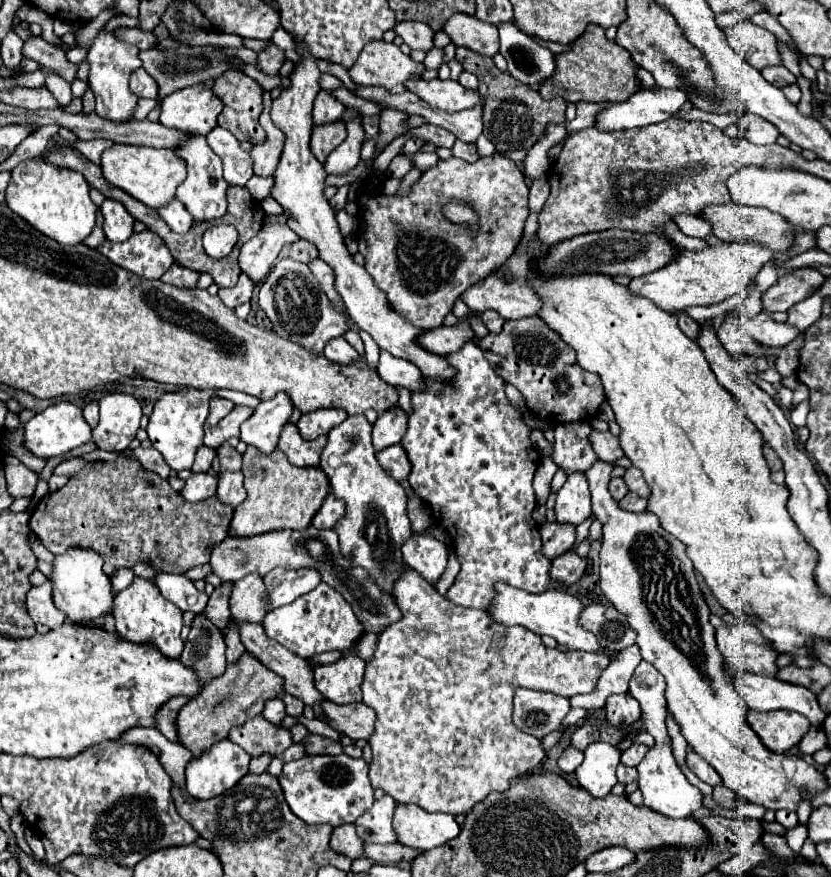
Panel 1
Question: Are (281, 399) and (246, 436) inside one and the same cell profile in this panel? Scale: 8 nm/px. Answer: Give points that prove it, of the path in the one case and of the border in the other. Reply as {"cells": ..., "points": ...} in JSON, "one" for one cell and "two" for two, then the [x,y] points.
{"cells":"one","points":[[283,409],[264,428]]}

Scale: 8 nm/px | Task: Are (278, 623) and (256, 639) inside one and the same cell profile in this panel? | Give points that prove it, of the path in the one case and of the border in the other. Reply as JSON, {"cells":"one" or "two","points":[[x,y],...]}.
{"cells":"two","points":[[262,623],[265,633],[271,639],[278,641],[283,647],[295,653],[295,655],[308,660]]}

